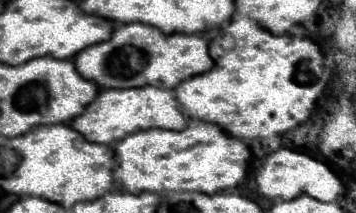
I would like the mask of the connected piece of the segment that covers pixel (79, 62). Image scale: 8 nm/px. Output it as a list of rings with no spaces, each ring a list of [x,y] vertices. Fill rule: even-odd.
[[[125,23],[113,29],[111,39],[85,47],[73,57],[77,73],[103,89],[161,87],[175,89],[181,81],[207,71],[213,61],[207,53],[207,41],[199,35],[163,35],[147,23]]]

